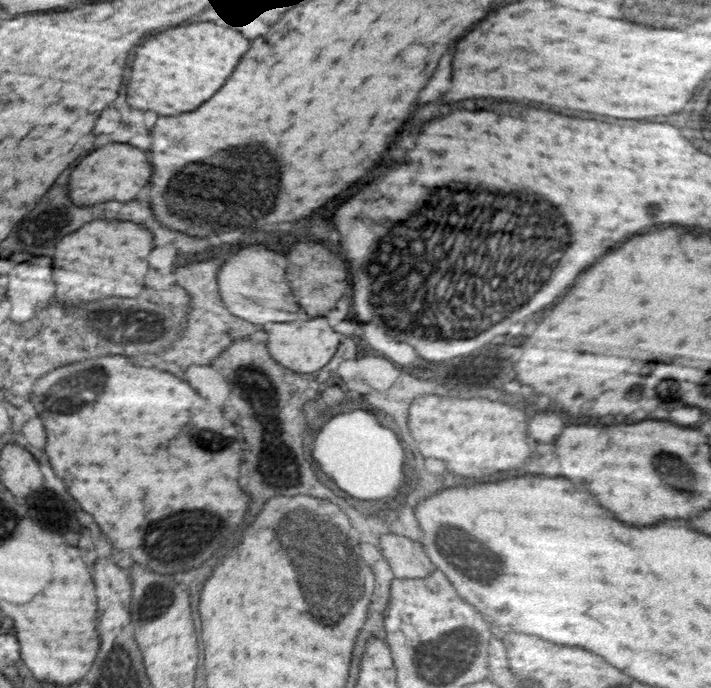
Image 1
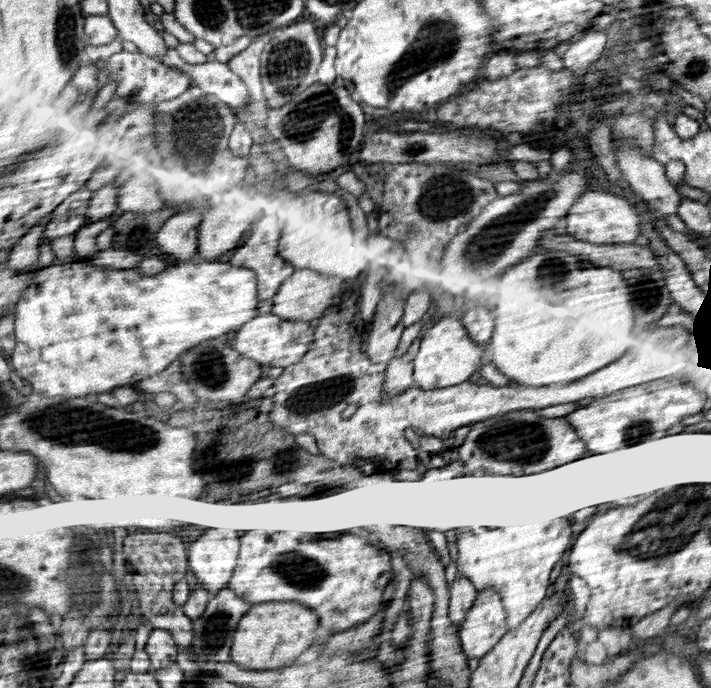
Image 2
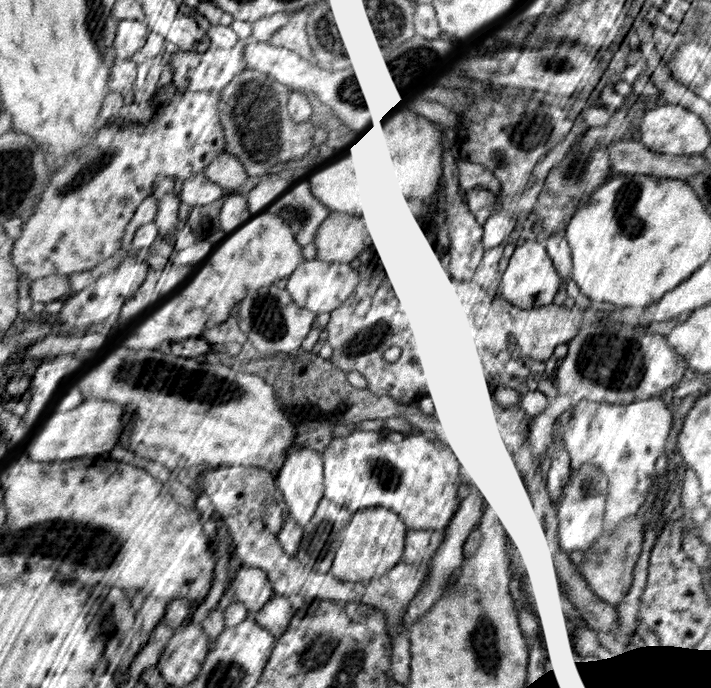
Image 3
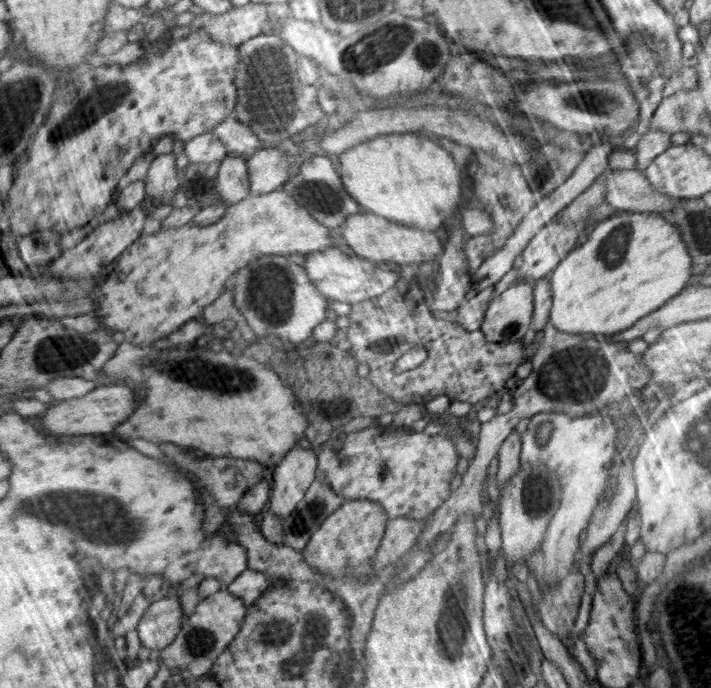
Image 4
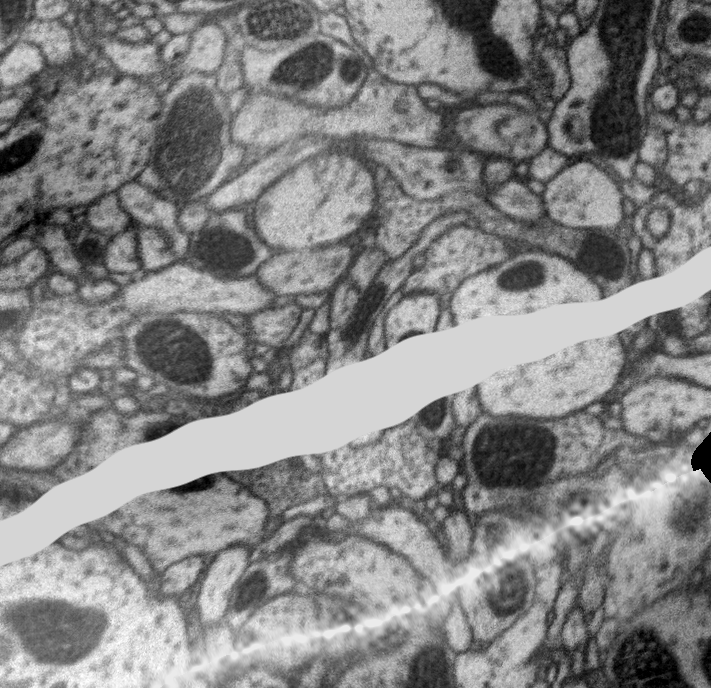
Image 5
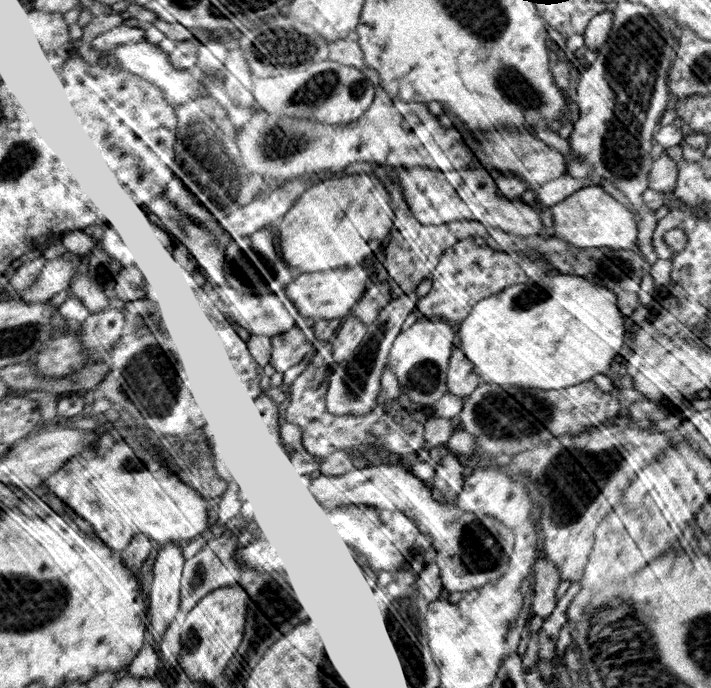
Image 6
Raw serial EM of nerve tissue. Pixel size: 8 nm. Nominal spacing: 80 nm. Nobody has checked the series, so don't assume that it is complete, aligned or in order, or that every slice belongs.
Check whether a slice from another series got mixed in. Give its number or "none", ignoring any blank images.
1

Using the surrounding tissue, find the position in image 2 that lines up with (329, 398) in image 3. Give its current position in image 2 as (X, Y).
(265, 458)

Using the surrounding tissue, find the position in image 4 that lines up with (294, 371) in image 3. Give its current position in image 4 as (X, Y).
(299, 357)

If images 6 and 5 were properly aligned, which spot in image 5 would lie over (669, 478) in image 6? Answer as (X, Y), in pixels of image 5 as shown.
(680, 499)

